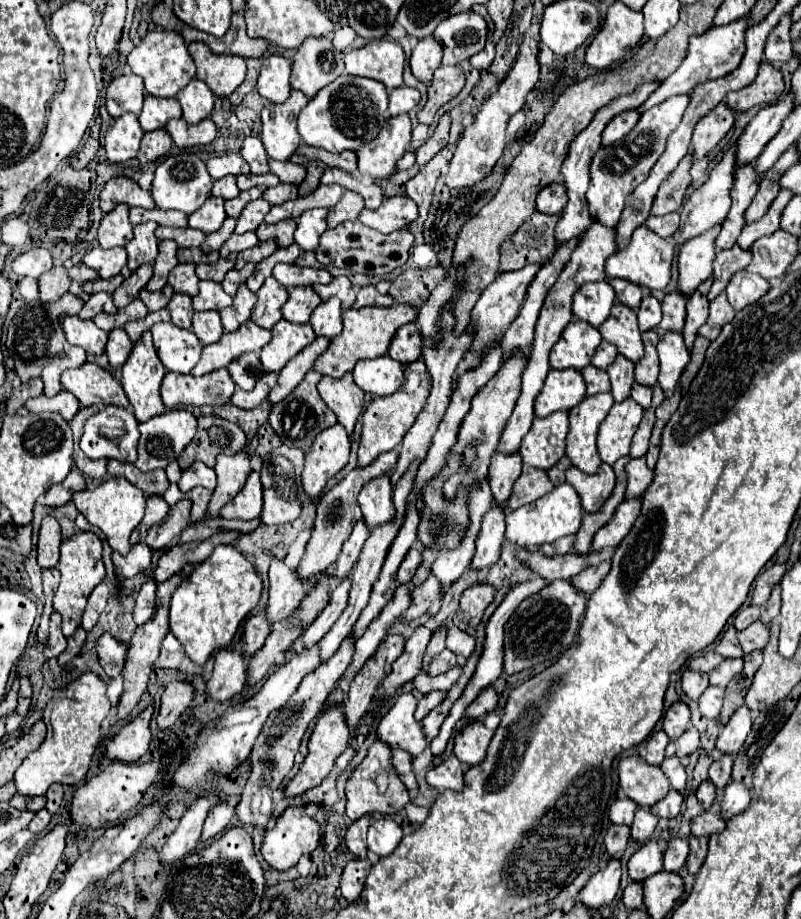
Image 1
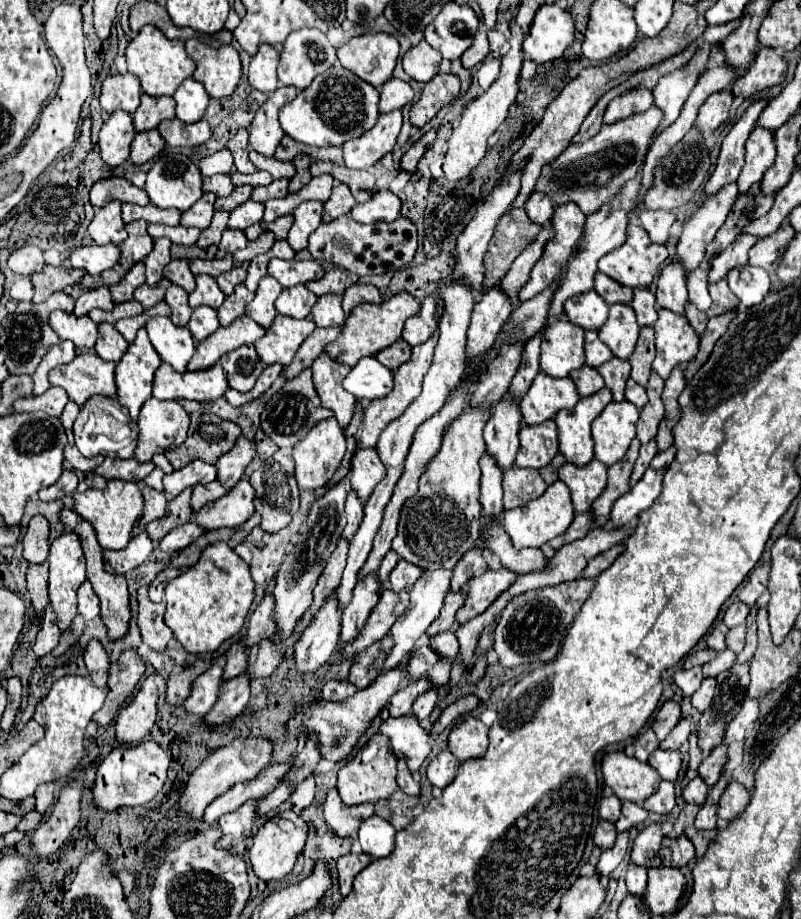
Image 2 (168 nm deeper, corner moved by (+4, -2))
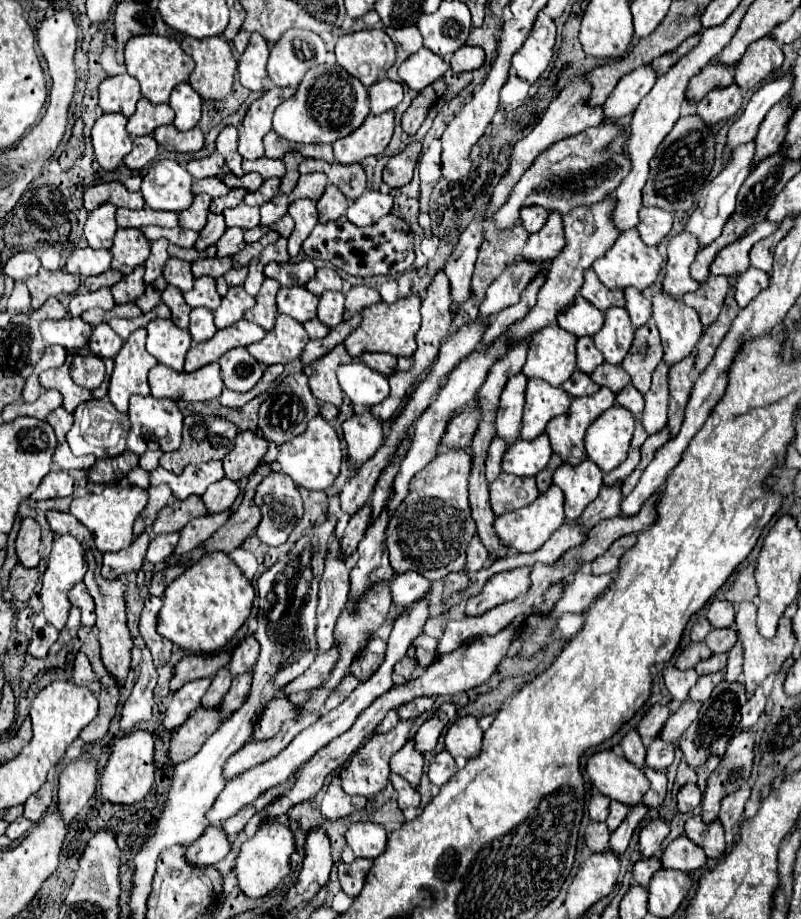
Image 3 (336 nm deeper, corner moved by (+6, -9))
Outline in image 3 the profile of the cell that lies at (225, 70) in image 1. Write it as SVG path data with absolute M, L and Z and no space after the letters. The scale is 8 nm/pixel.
M185 36L181 40L181 48L195 60L195 70L189 76L189 84L205 100L223 100L229 96L237 72L237 62L229 42L221 36L205 40Z

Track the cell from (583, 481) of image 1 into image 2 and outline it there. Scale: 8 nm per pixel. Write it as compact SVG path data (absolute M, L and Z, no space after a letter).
M597 459L585 467L565 463L559 469L559 479L569 487L575 511L587 513L607 485L607 465L599 463Z

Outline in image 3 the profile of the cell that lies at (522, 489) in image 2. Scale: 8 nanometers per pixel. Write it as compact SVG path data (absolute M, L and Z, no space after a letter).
M501 472L497 480L489 484L489 492L491 492L491 510L495 512L495 516L527 506L539 496L535 478L517 478L507 472Z

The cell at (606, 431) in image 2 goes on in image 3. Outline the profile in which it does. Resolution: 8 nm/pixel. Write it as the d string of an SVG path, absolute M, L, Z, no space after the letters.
M615 404L605 410L585 432L585 448L587 456L603 470L609 472L617 468L629 450L629 442L633 438L635 416Z

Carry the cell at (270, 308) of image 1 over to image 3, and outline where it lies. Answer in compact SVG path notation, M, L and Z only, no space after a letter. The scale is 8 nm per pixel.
M265 278L263 286L261 286L261 292L257 294L257 304L249 312L245 312L247 320L257 322L267 332L273 330L273 324L275 324L275 318L277 318L277 304L275 304L277 290L279 290L277 280L273 282L271 278Z

